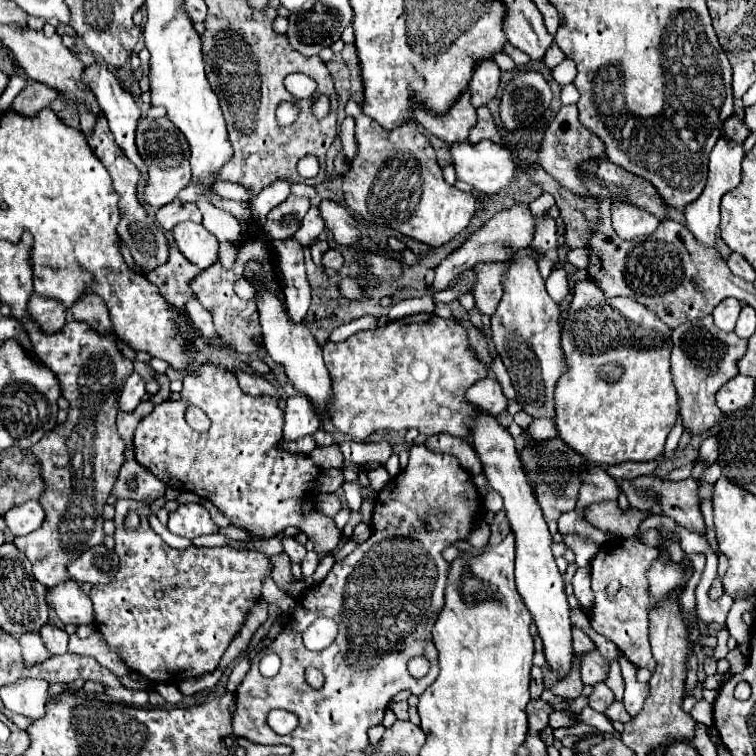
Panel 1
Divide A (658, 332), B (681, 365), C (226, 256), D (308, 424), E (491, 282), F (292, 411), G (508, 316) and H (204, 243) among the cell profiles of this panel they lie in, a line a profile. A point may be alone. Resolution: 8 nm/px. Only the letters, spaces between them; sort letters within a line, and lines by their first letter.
A
B
C
D F
E
G
H

